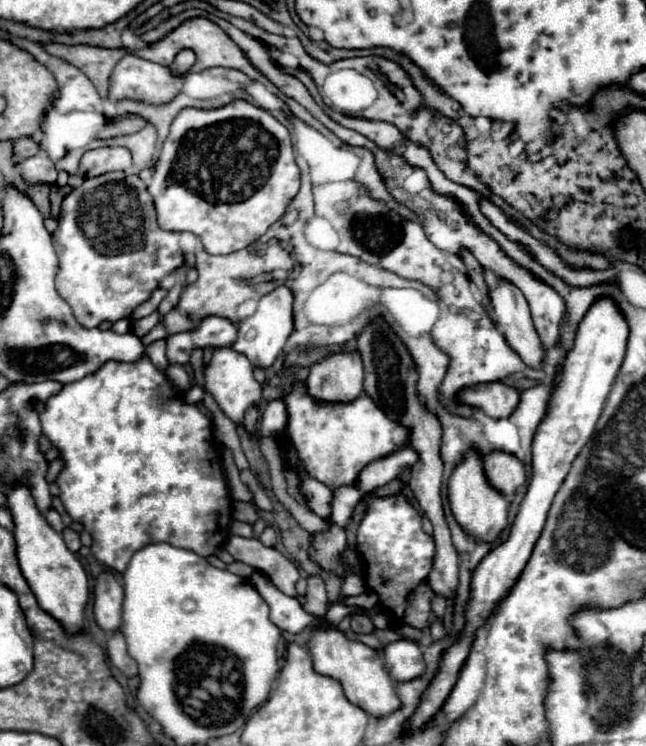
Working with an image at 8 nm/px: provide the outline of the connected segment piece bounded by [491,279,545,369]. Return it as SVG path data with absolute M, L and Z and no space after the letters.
M499 279L497 291L491 293L491 307L493 307L493 321L499 329L499 333L503 333L509 347L523 359L523 363L527 363L527 367L541 369L543 359L545 359L545 347L543 347L543 343L535 331L535 325L533 325L531 315L529 315L529 305L527 305L523 293L513 283Z

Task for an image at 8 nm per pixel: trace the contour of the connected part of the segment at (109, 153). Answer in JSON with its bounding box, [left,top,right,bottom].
[77,147,131,177]

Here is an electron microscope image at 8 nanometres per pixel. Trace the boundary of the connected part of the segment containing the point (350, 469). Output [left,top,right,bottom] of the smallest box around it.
[285,385,407,489]

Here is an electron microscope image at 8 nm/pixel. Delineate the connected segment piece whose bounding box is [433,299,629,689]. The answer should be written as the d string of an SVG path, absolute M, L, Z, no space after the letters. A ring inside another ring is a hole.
M599 299L591 305L583 321L579 323L575 343L571 351L565 357L563 363L563 373L557 381L557 385L551 391L549 399L549 409L543 419L543 423L537 429L535 441L533 441L533 475L525 493L525 499L519 507L519 513L515 517L515 523L511 525L511 533L505 543L495 547L475 569L473 573L473 583L471 583L471 601L467 605L467 625L461 635L461 641L457 641L441 661L441 669L433 683L443 683L447 687L455 687L459 679L459 671L463 669L471 645L475 641L475 635L479 627L485 623L489 611L507 595L507 591L513 587L517 581L519 573L523 571L525 563L529 561L529 555L533 551L535 541L541 535L541 529L545 525L547 511L553 503L555 493L559 491L565 475L571 469L571 463L583 449L583 445L589 441L593 435L595 423L601 415L603 403L611 391L611 385L617 377L617 371L621 367L625 347L627 347L627 335L629 327L619 313L617 305L611 299Z

